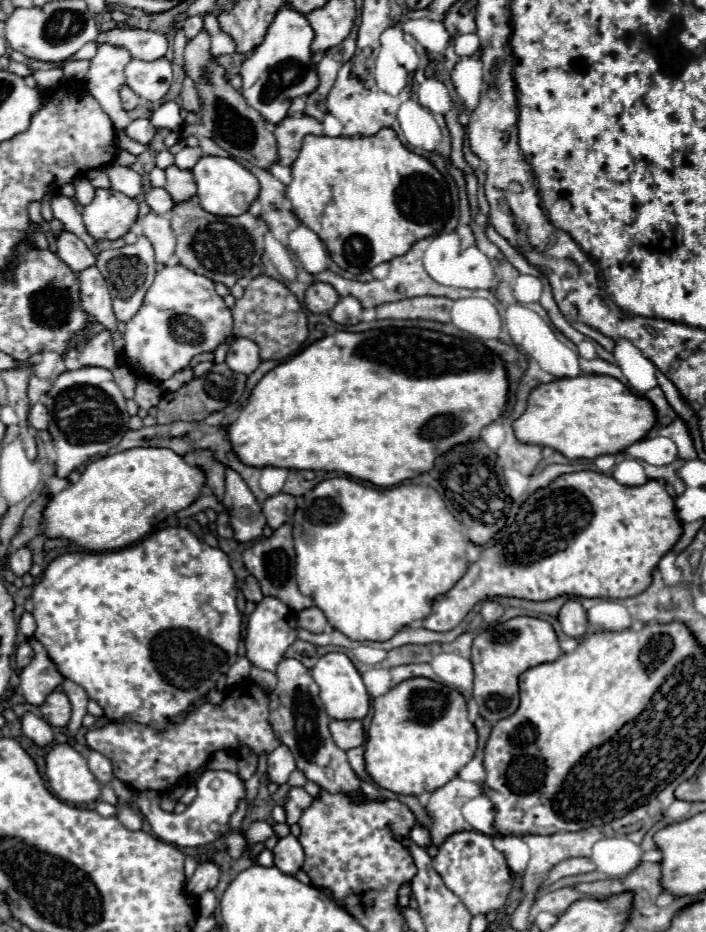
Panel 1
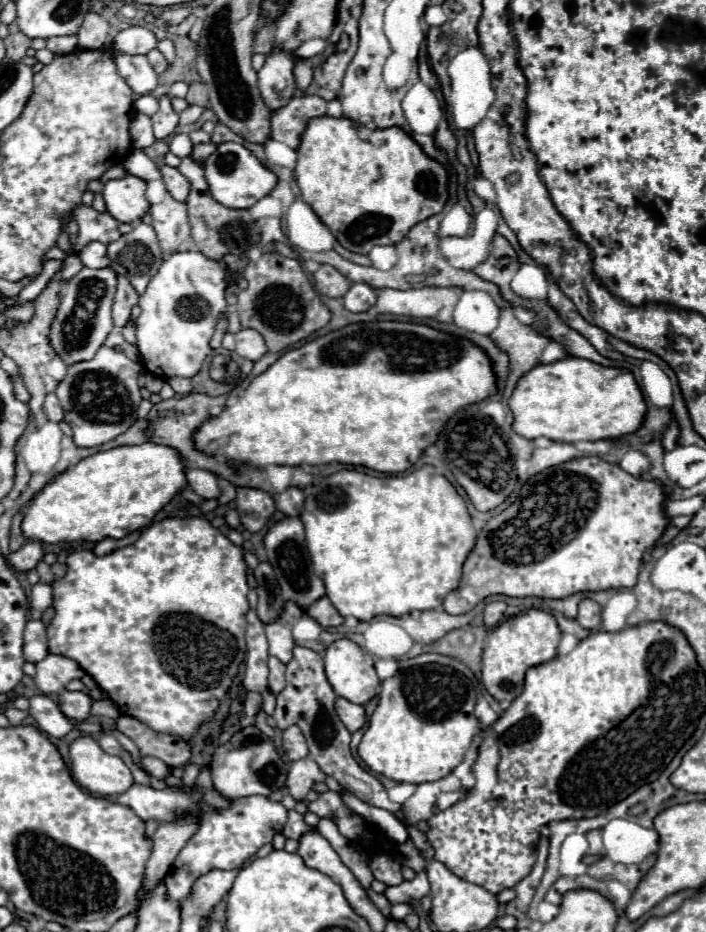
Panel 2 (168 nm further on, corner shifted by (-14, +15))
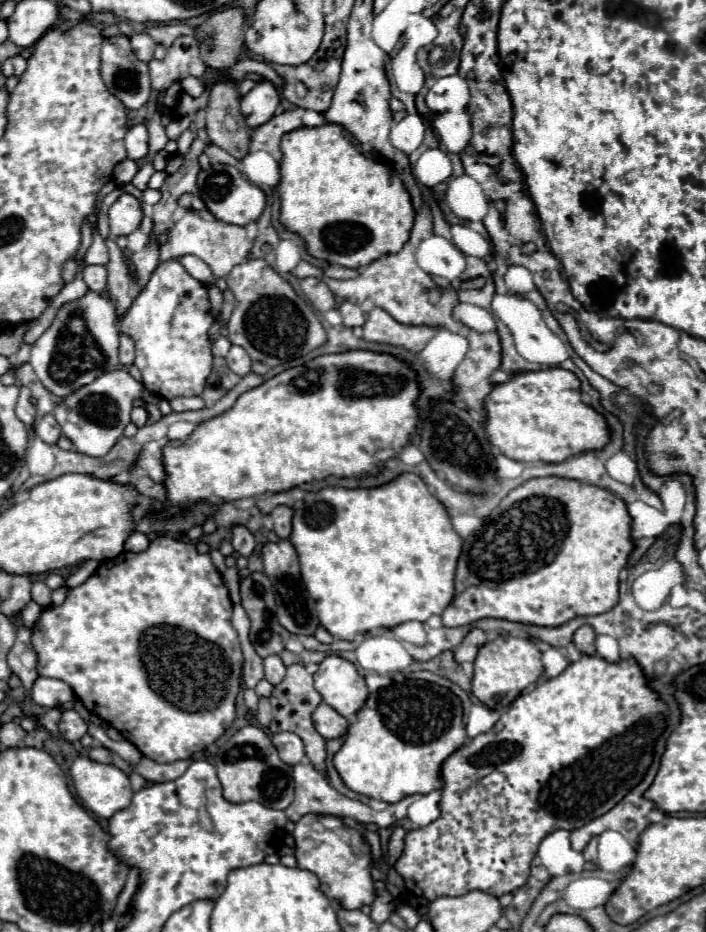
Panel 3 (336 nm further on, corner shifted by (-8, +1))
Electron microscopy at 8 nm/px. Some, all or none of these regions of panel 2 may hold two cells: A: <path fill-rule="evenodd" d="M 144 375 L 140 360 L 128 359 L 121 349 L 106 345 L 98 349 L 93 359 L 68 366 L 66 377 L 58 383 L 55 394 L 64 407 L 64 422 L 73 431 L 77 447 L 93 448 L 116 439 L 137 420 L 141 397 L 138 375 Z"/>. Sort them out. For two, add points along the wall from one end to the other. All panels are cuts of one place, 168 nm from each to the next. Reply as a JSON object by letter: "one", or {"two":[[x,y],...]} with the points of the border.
{"A":"one"}

